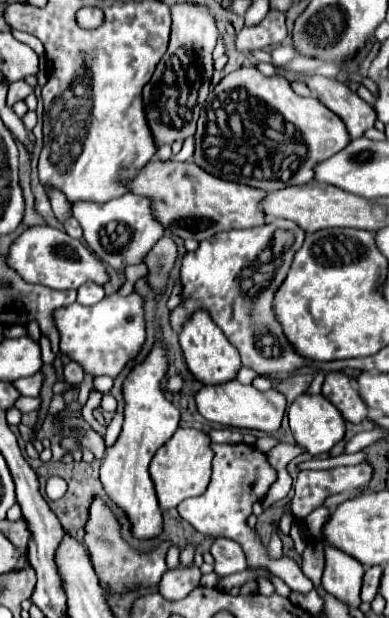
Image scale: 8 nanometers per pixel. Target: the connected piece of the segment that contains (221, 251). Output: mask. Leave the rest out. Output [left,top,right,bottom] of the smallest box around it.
[171,218,309,374]

